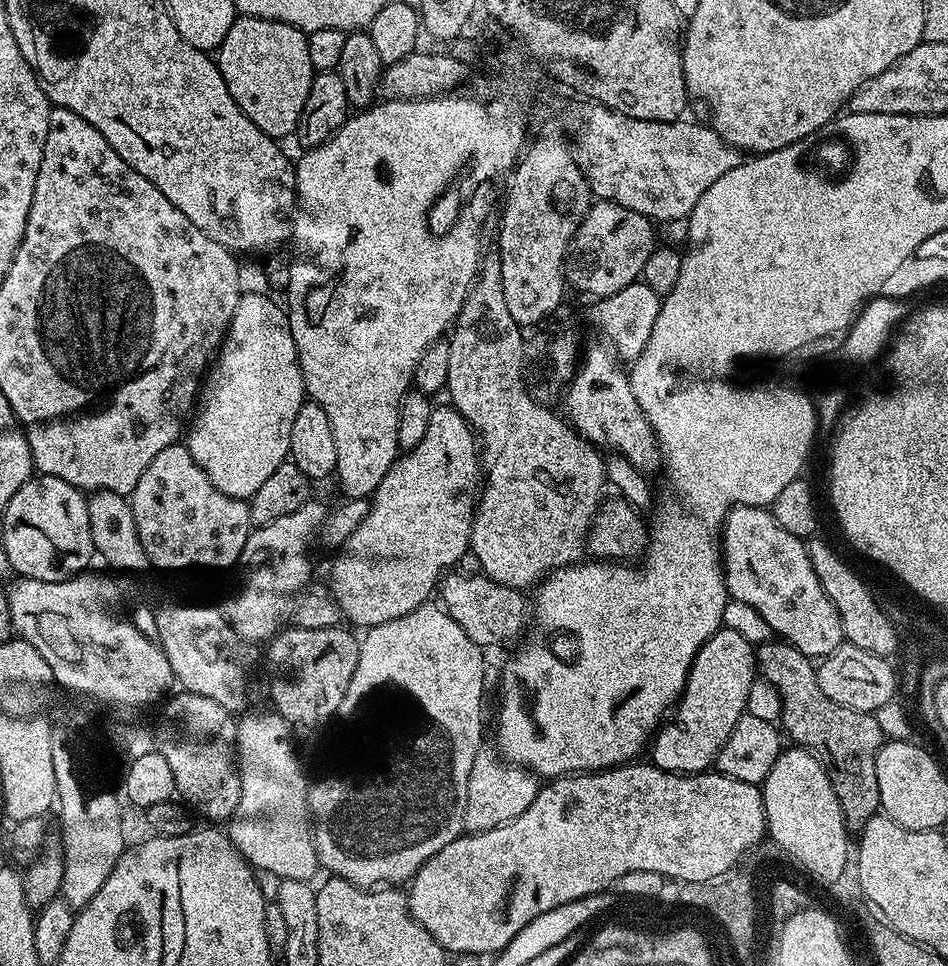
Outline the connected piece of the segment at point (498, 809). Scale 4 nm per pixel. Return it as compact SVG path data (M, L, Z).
M496 754L477 756L470 770L470 782L466 786L465 829L468 832L485 832L508 824L518 818L518 814L522 814L522 810L526 810L530 802L534 802L541 787L541 781L529 769L509 764Z

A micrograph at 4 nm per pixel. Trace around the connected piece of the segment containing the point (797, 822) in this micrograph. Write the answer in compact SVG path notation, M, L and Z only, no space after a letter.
M788 746L774 762L770 774L762 785L764 794L764 823L767 835L777 844L779 851L794 865L804 872L809 872L817 885L836 886L843 878L844 871L850 868L850 852L848 856L848 832L850 826L844 820L842 806L838 802L838 794L834 794L834 786L828 777L828 769L824 767L819 756L809 752L807 748Z

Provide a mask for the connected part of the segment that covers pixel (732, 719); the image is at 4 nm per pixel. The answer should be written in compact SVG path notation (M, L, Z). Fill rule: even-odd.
M720 627L698 650L688 671L684 695L670 719L655 733L650 744L651 763L667 772L695 774L715 765L730 730L745 716L750 686L758 679L756 648L735 630Z

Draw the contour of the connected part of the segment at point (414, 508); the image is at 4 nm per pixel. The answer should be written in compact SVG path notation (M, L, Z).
M443 403L433 407L430 426L426 426L422 442L397 455L390 470L386 470L386 478L382 478L370 497L365 520L335 553L330 591L340 608L341 617L349 620L349 625L357 624L360 630L402 618L402 614L410 614L410 610L429 603L431 596L428 595L437 591L445 573L455 569L470 550L472 523L482 488L480 446L466 418L462 418L451 403Z

